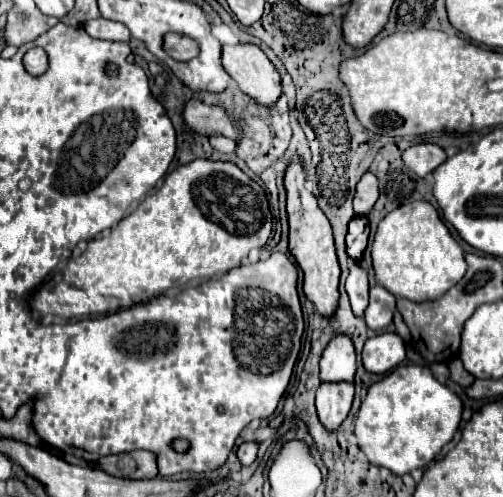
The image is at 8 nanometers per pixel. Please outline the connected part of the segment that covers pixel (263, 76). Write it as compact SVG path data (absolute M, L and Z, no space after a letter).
M223 45L221 63L235 79L237 87L263 105L273 105L273 101L281 95L281 77L257 45Z

